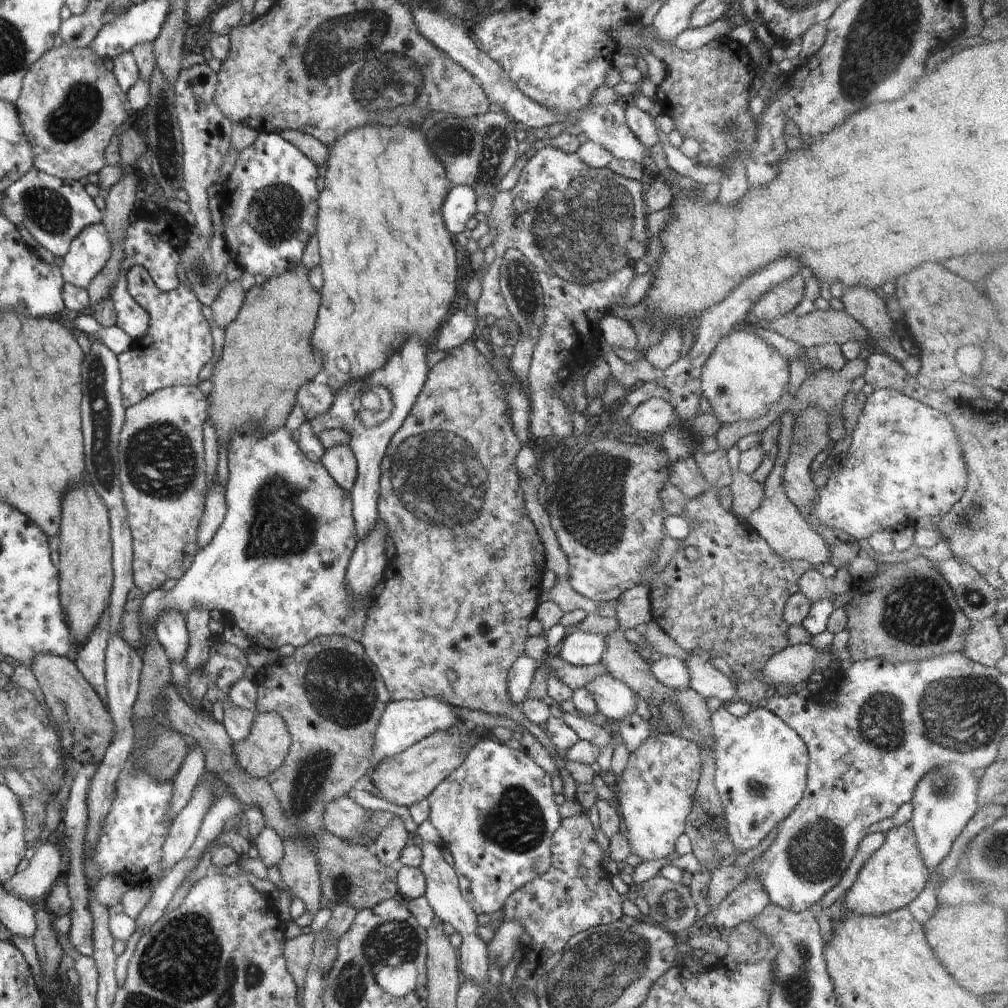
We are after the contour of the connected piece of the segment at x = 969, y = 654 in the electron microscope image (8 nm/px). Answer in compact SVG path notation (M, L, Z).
M994 618L972 623L964 638L963 655L972 662L995 667L996 662L1005 655L1005 645L998 627Z

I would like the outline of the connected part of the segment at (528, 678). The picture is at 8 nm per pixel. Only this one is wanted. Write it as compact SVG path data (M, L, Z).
M526 654L512 663L508 673L508 696L514 704L521 705L527 698L536 668L536 661Z

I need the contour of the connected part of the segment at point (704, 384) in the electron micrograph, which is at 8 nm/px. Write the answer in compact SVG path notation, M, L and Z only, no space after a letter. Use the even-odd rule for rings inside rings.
M736 328L728 336L724 336L717 342L714 352L704 362L701 374L701 389L703 395L708 398L714 410L714 416L722 425L732 424L744 420L756 420L766 417L772 404L779 402L785 394L790 394L790 361L784 360L784 356L772 348L768 342L764 342L758 334L746 329Z

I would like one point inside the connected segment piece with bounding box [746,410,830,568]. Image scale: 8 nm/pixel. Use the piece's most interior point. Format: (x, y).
(777, 520)

